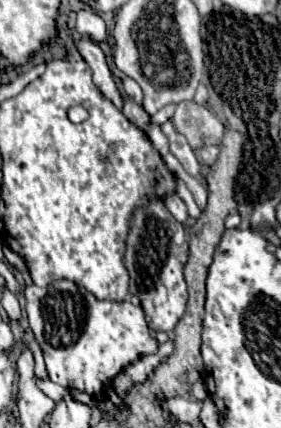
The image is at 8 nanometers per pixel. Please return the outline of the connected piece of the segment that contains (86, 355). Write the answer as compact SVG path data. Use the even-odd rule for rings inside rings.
M70 281L52 283L44 289L30 285L24 295L30 329L42 347L48 379L62 387L74 387L100 399L104 389L110 387L108 381L138 355L158 351L156 339L148 335L142 309L130 301L100 301Z

